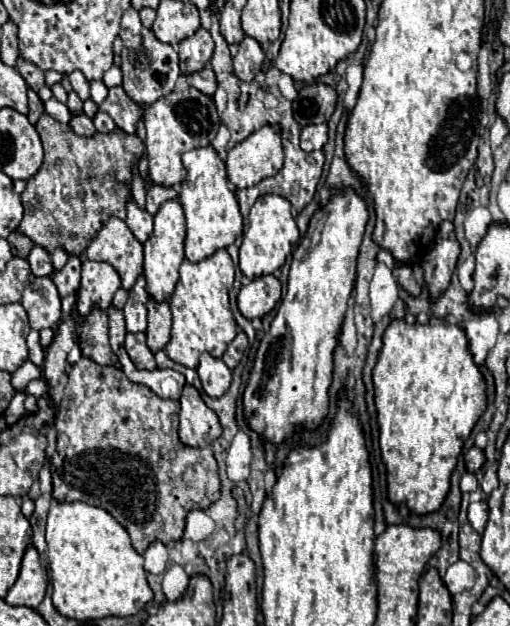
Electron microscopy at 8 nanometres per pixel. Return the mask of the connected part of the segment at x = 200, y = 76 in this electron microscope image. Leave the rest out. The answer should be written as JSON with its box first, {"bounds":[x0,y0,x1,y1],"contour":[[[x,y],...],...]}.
{"bounds":[186,64,216,96],"contour":[[[208,64],[206,68],[198,70],[198,72],[192,72],[192,74],[186,74],[186,82],[194,88],[198,88],[200,92],[212,96],[214,90],[216,90],[216,78],[214,78],[214,72],[212,72],[212,66]]]}

